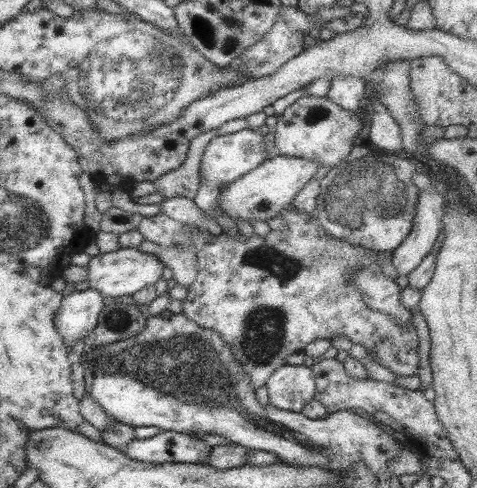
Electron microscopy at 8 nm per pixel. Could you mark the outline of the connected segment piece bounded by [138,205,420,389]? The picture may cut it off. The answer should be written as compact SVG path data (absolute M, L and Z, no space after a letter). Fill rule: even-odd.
M287 206L278 215L282 216L286 224L284 224L284 227L280 230L270 230L269 234L266 236L260 236L254 233L251 237L242 236L242 234L240 234L238 238L234 238L232 234L223 231L216 236L208 232L202 233L202 230L194 230L194 232L192 232L192 228L188 228L188 225L172 220L168 218L166 214L162 213L158 213L155 217L144 217L142 221L140 221L138 231L144 236L144 239L156 243L162 248L190 247L190 249L196 249L195 256L197 258L198 273L194 283L187 288L187 298L184 298L182 301L183 314L187 315L187 317L198 324L198 326L202 326L202 328L206 328L206 330L214 330L214 332L218 332L218 334L222 336L222 340L232 348L234 358L242 364L243 370L246 370L246 374L250 376L250 384L252 384L255 389L264 386L274 370L287 364L286 359L290 354L296 354L296 352L303 351L304 347L309 342L318 339L332 340L336 338L336 336L342 335L350 338L352 344L362 344L362 346L365 346L367 351L374 353L377 363L385 366L388 370L394 372L394 374L400 374L400 376L417 376L418 364L420 364L420 357L418 357L418 344L420 344L420 342L418 341L416 329L413 327L410 328L410 330L406 330L404 327L400 327L400 325L393 324L392 320L390 320L390 315L370 309L364 302L362 294L350 284L350 279L352 279L350 278L350 275L352 275L351 272L357 270L357 268L366 268L371 272L380 274L382 266L380 267L378 262L376 262L378 252L376 252L376 250L368 250L368 248L364 248L364 246L360 246L360 244L350 244L350 242L346 242L342 240L342 238L332 238L332 235L326 234L326 230L324 230L316 217L298 212L296 206Z

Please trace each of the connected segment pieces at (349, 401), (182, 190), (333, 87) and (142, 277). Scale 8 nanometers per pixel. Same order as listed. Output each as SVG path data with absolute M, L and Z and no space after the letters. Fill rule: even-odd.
M336 358L323 359L311 366L316 392L314 400L324 404L329 413L339 410L360 408L370 414L376 422L390 426L396 432L402 432L415 448L430 459L449 459L459 461L457 450L449 445L443 426L435 411L433 401L427 401L424 393L403 388L394 383L374 379L354 379L346 373L344 365Z
M248 118L230 120L220 128L203 133L191 140L187 157L180 168L167 172L164 176L156 178L154 184L166 199L172 197L193 198L197 195L200 184L200 164L204 157L206 144L212 141L215 136L232 134L240 130L246 130Z
M338 75L330 82L328 98L342 108L356 112L366 96L366 81L346 75Z
M120 248L114 252L99 253L91 258L87 270L90 288L98 290L103 298L132 296L138 290L154 285L160 278L165 277L164 265L159 262L157 256L140 252L137 248Z

